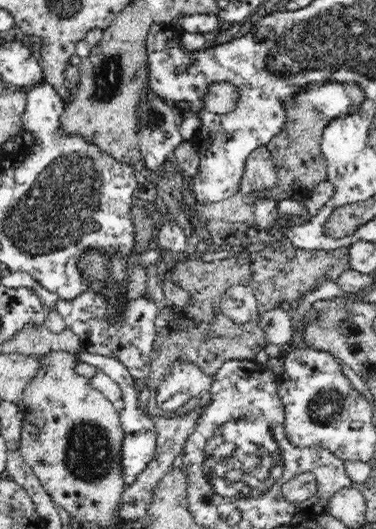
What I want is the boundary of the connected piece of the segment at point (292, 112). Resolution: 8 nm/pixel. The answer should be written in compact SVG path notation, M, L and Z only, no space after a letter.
M312 82L310 85L305 87L305 90L296 95L294 99L290 101L290 103L286 104L286 123L284 123L284 127L265 145L270 153L276 157L276 163L278 163L278 157L280 157L280 193L272 193L272 199L301 199L308 195L308 193L318 185L318 183L327 179L327 159L324 157L324 154L320 149L320 141L322 131L330 121L336 119L336 117L346 117L352 111L351 100L348 98L348 91L346 91L346 87L348 87L348 82L326 82L326 83L316 83Z

